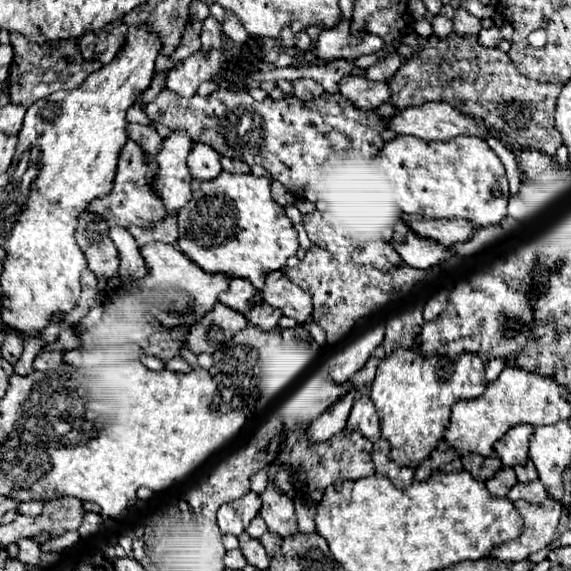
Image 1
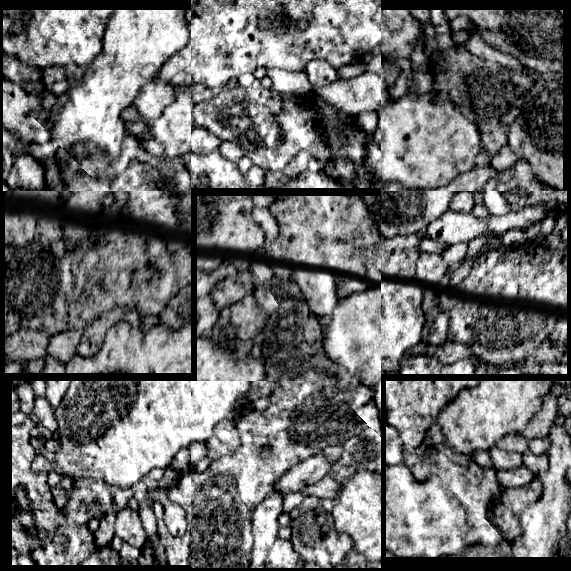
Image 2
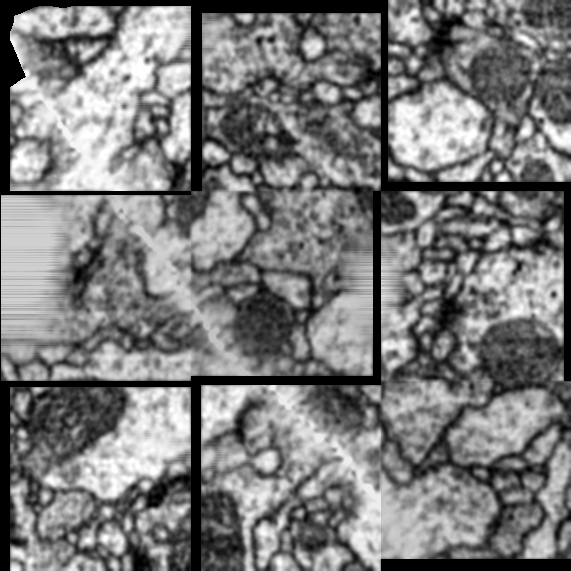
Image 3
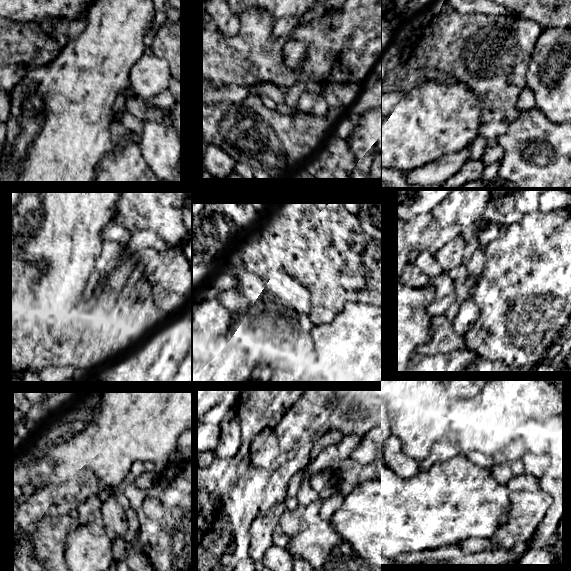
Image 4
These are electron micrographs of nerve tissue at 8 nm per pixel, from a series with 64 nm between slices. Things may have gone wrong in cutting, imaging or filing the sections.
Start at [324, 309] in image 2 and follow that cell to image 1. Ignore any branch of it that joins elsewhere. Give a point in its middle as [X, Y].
[281, 292]

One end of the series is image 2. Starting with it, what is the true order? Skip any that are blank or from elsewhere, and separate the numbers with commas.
2, 3, 4, 1

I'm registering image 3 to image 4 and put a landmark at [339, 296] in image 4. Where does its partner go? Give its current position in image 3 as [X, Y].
[330, 284]

